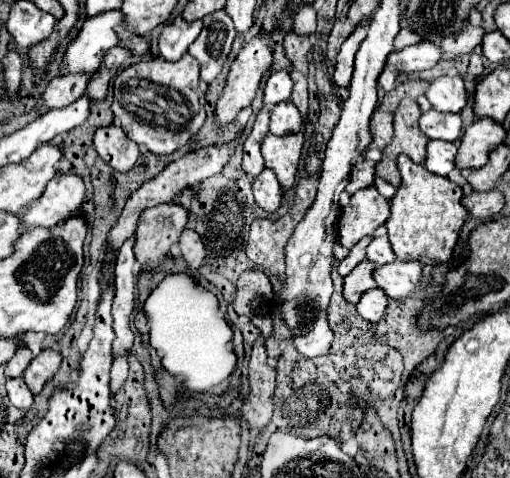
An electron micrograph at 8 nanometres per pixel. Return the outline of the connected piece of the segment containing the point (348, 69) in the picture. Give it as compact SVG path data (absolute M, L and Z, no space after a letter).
M369 17L361 19L353 33L343 41L339 53L337 53L337 65L335 65L335 85L339 87L349 87L349 81L351 81L351 73L353 73L353 57L361 45L361 41L365 39L365 33L367 33L367 25L369 25Z

